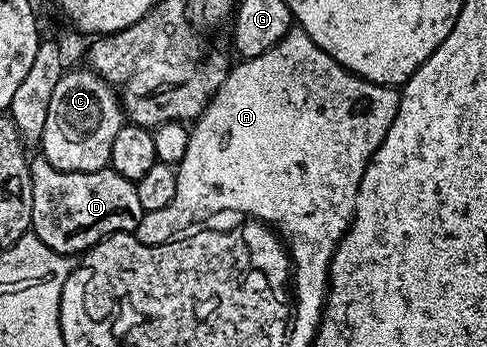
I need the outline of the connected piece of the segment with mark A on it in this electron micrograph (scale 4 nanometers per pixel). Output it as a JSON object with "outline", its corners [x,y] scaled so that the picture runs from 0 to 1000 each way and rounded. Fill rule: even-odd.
{"outline":[[[612,75],[593,86],[546,156],[524,161],[511,173],[495,170],[493,187],[478,193],[468,210],[468,222],[456,236],[456,248],[444,262],[419,308],[415,331],[405,334],[392,360],[386,386],[386,418],[370,467],[361,484],[361,522],[366,548],[357,559],[357,573],[333,605],[300,611],[277,663],[283,697],[300,709],[322,706],[324,697],[349,697],[351,680],[392,671],[396,666],[402,622],[427,622],[435,599],[487,599],[493,611],[503,611],[503,625],[536,637],[556,651],[567,677],[583,695],[583,709],[591,720],[591,744],[604,781],[595,795],[595,818],[604,833],[604,865],[667,865],[674,847],[674,769],[682,752],[686,720],[694,697],[715,669],[715,654],[723,648],[723,620],[731,602],[731,562],[735,536],[743,524],[743,501],[760,467],[760,455],[776,432],[784,398],[793,398],[793,375],[801,375],[801,352],[809,352],[809,329],[821,303],[821,265],[811,251],[795,242],[770,242],[758,231],[747,231],[741,219],[729,219],[725,207],[713,207],[669,144],[661,144]]]}

